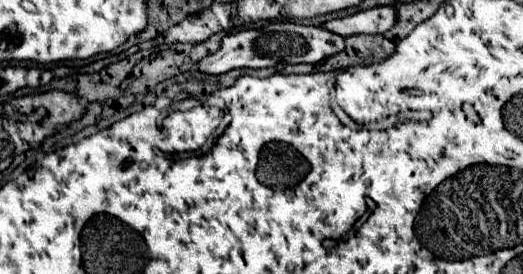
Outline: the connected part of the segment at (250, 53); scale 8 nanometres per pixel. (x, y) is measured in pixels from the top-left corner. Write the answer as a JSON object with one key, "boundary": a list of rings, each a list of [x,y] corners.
{"boundary":[[[272,22],[260,30],[240,30],[236,34],[228,34],[222,40],[218,52],[204,56],[196,62],[196,68],[204,74],[226,74],[234,68],[268,68],[280,62],[288,64],[304,64],[304,62],[320,62],[326,56],[338,54],[344,50],[344,38],[324,30],[322,26],[304,26],[294,22]]]}

